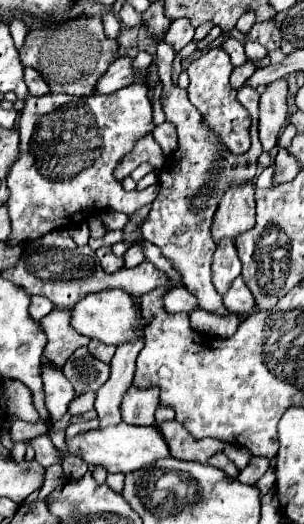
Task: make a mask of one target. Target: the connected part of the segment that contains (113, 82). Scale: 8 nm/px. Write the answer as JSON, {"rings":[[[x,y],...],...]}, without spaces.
{"rings":[[[120,57],[110,65],[102,81],[98,81],[98,89],[94,89],[94,95],[110,95],[116,89],[134,83],[134,77],[138,79],[138,83],[146,83],[146,75],[148,73],[134,73],[130,57]]]}

